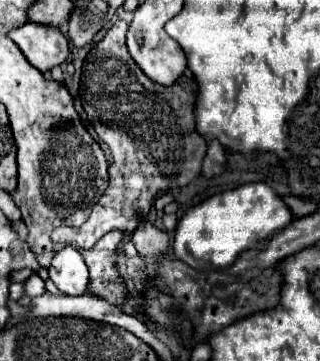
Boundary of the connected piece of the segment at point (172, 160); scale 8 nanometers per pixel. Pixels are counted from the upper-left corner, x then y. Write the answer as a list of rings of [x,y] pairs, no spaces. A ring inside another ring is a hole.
[[[115,21],[113,27],[107,31],[107,35],[91,49],[83,63],[83,73],[81,73],[81,89],[79,97],[83,103],[83,109],[89,117],[91,127],[95,133],[107,143],[113,163],[109,167],[109,185],[105,193],[101,195],[99,203],[93,207],[89,219],[81,227],[67,227],[61,225],[53,231],[51,241],[55,245],[73,245],[79,249],[91,249],[97,239],[101,239],[107,231],[111,229],[123,229],[125,239],[137,229],[137,223],[149,215],[149,207],[155,199],[157,193],[167,191],[167,189],[177,189],[185,187],[191,183],[191,171],[193,179],[197,179],[201,171],[203,157],[207,153],[207,139],[195,131],[195,101],[197,101],[197,81],[193,79],[191,71],[187,71],[173,87],[163,87],[159,83],[153,83],[147,79],[143,71],[139,71],[137,63],[131,59],[127,45],[125,45],[125,33],[127,33],[127,23],[125,21]],[[141,211],[139,217],[127,217],[127,213],[137,213]]]

